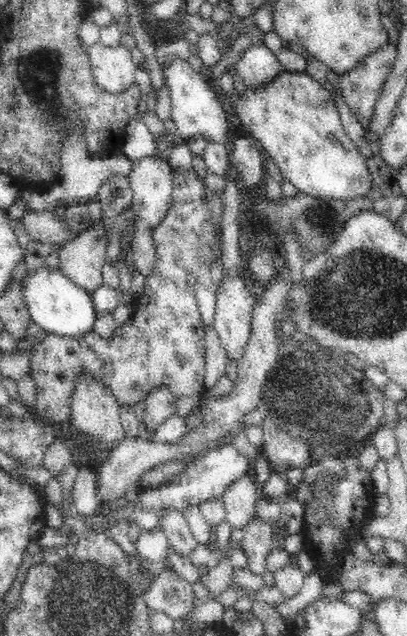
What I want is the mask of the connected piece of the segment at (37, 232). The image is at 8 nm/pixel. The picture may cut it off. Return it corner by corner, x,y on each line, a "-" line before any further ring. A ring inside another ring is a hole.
27,213
20,219
23,220
23,228
27,232
28,240
61,246
74,237
56,213

